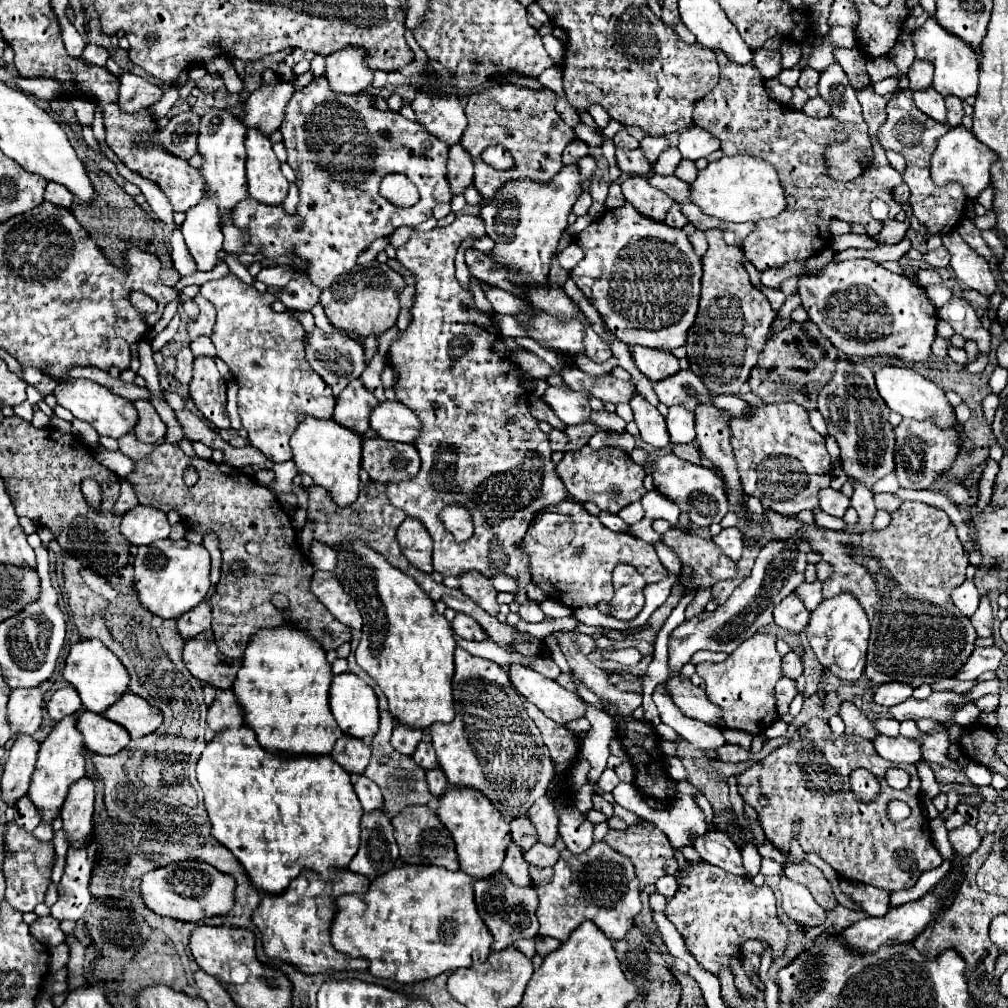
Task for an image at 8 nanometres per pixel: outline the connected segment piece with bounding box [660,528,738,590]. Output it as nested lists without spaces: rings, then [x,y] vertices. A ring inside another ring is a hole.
[[[670,528],[660,536],[660,542],[676,552],[682,566],[688,566],[692,570],[694,590],[712,588],[718,580],[736,576],[736,564],[726,558],[712,540]]]

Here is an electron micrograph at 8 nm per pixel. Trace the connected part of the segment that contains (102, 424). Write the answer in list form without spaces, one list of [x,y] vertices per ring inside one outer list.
[[[64,380],[54,390],[54,396],[60,406],[64,406],[66,410],[70,410],[74,414],[74,418],[92,424],[100,436],[122,438],[124,434],[128,434],[134,428],[134,424],[138,420],[138,414],[136,414],[132,402],[112,394],[108,388],[104,388],[92,380]]]

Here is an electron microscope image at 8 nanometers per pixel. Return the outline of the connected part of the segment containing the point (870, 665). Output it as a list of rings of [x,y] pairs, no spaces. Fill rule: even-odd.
[[[904,502],[892,514],[892,522],[888,528],[864,534],[854,534],[846,530],[826,530],[818,524],[802,524],[796,518],[786,518],[772,510],[766,510],[764,514],[772,530],[772,540],[806,538],[812,550],[818,552],[822,560],[832,566],[830,578],[822,582],[822,598],[832,598],[842,592],[848,592],[862,604],[872,626],[868,662],[864,672],[868,680],[872,680],[874,684],[906,682],[908,686],[918,688],[922,684],[934,684],[942,678],[954,676],[960,666],[970,658],[978,634],[970,624],[970,618],[966,618],[950,598],[952,590],[966,580],[968,554],[962,548],[956,528],[946,512],[922,502]]]

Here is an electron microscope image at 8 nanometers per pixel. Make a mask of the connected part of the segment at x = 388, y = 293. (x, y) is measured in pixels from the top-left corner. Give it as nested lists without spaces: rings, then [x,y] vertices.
[[[356,266],[354,270],[342,274],[330,288],[320,294],[320,304],[326,312],[328,322],[344,330],[346,336],[354,340],[366,340],[368,336],[382,336],[396,324],[400,312],[400,292],[404,290],[404,280],[394,270],[384,270],[382,274],[370,274],[370,266]]]

